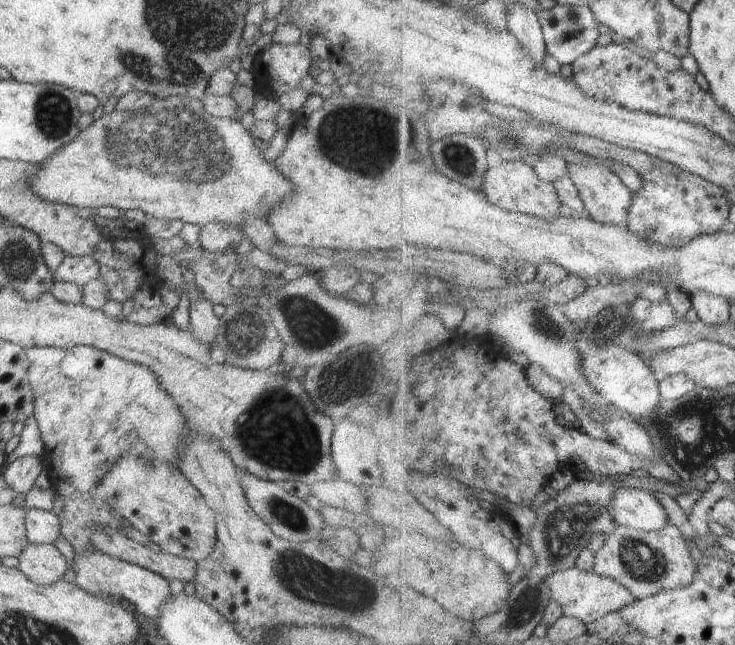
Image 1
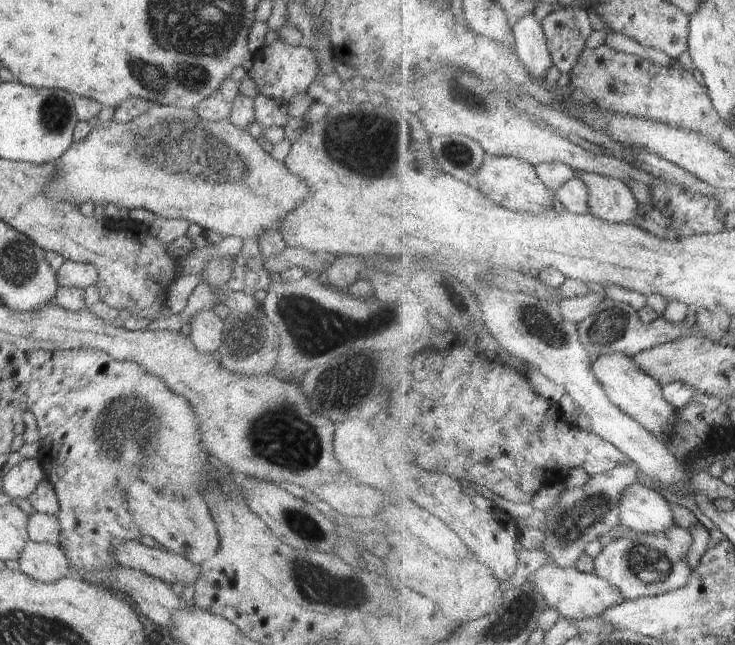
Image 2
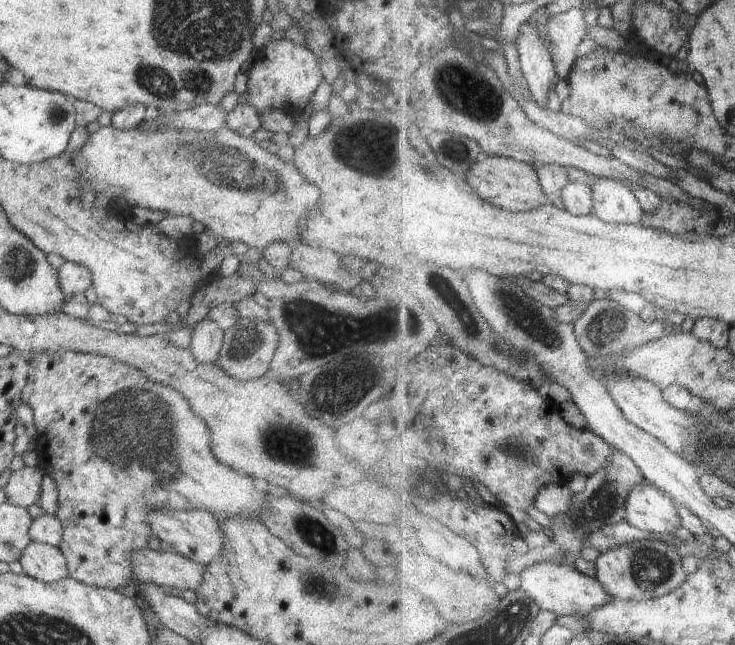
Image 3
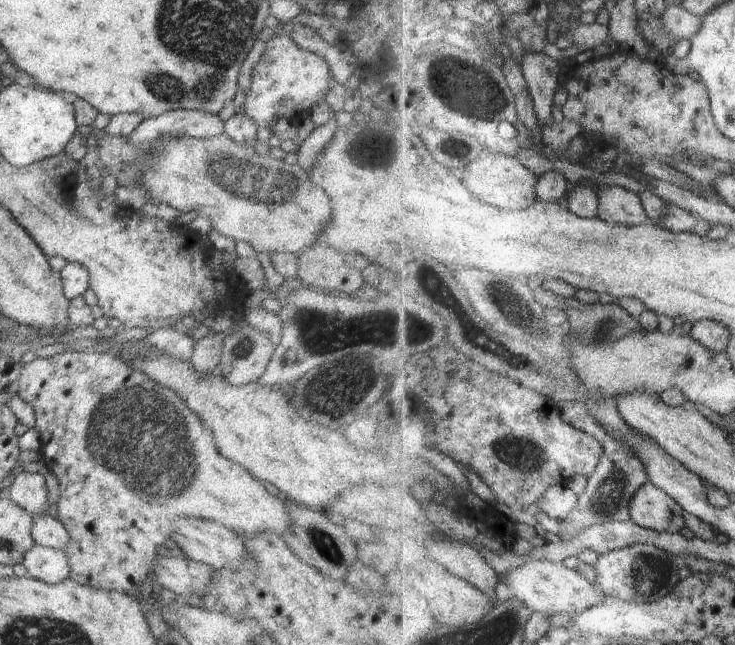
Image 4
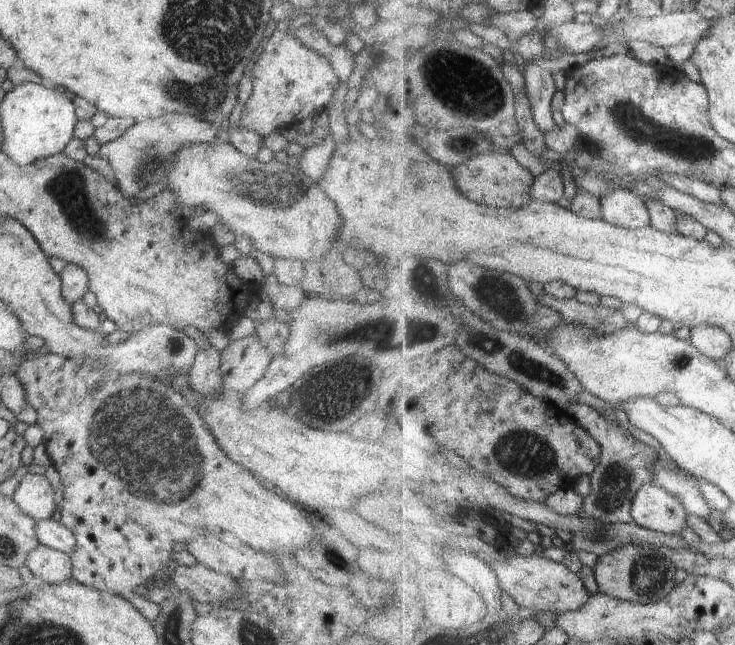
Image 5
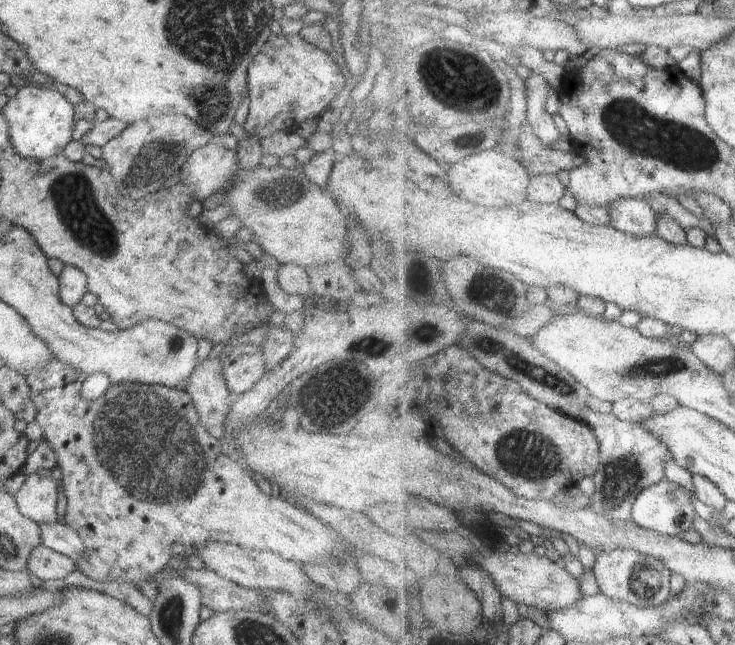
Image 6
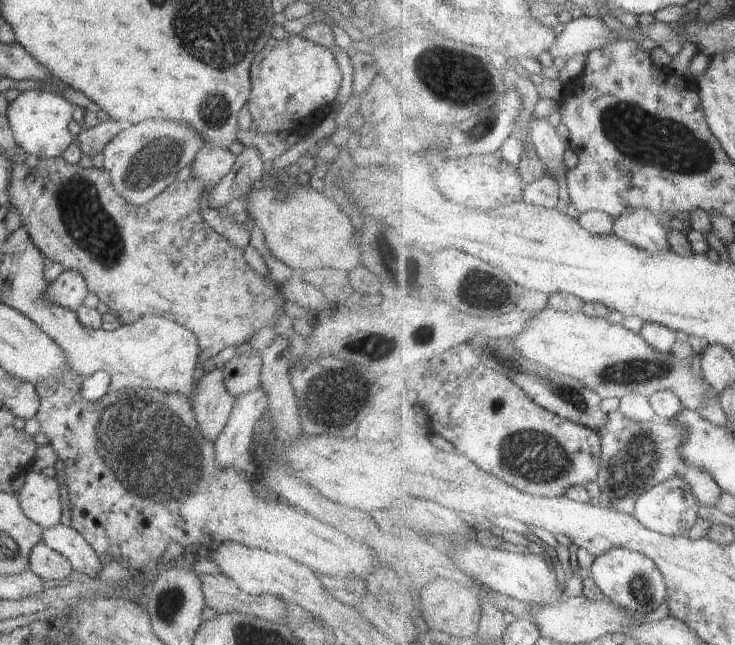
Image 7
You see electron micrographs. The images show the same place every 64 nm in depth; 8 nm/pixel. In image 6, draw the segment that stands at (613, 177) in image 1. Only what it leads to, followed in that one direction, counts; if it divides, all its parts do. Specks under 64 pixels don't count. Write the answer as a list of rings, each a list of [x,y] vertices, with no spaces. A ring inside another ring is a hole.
[[[622,197],[608,208],[614,228],[634,236],[658,235],[658,213],[644,199]]]

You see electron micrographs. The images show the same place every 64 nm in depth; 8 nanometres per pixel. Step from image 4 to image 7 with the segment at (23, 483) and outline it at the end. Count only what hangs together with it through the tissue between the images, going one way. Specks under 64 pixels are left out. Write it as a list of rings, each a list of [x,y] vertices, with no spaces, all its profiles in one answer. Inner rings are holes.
[[[34,472],[26,475],[17,495],[23,513],[43,529],[56,526],[62,518],[56,478]]]

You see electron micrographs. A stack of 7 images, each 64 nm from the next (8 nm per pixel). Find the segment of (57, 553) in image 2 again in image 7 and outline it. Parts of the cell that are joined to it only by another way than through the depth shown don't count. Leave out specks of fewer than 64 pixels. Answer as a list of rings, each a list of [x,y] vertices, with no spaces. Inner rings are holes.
[[[40,541],[30,553],[28,570],[44,580],[63,580],[73,571],[70,561]]]

